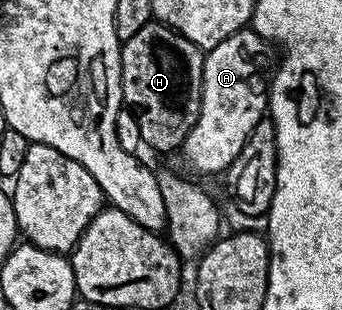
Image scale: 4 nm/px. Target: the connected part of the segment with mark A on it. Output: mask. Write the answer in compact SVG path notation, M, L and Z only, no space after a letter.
M246 29L231 33L219 45L204 52L203 85L201 86L201 112L191 129L187 133L183 144L185 159L197 171L205 175L217 175L228 172L230 165L243 153L243 145L247 145L247 137L251 137L251 129L259 125L259 121L266 118L269 109L269 80L275 70L274 48L259 32Z

